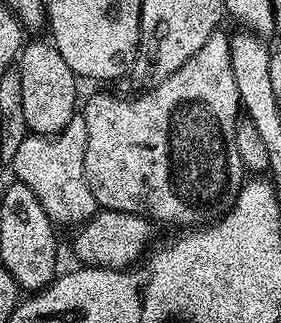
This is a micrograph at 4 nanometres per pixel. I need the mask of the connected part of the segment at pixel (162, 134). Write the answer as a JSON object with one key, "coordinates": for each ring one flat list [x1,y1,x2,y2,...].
{"coordinates":[[223,29,214,31,209,41,205,41,205,45,201,45,201,49,197,49,197,53,193,53,193,57,189,57,189,61,185,61,181,69,177,69,172,75,160,78,160,83,152,91,147,91,136,99,118,99,115,95,95,95,88,103,86,100,82,104,81,114,85,121,85,133,89,133,89,141,85,145,85,181,88,189,93,193,96,204,102,210,133,213,152,221,160,219,163,223,176,223,179,229,195,229,226,215,227,210,235,206,235,198,239,196,239,190,243,188,245,182,245,168,241,165,241,157,237,157,237,145,233,145,233,135,235,126,239,124,241,118,241,108,237,81,233,81,231,40,228,32,225,31]]}

